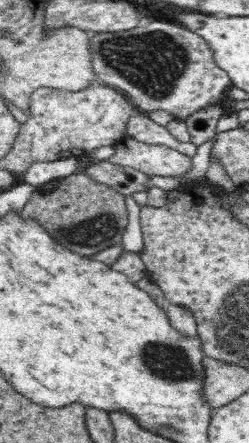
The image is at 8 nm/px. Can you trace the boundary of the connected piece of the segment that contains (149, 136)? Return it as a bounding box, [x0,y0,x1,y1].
[126,115,198,158]

